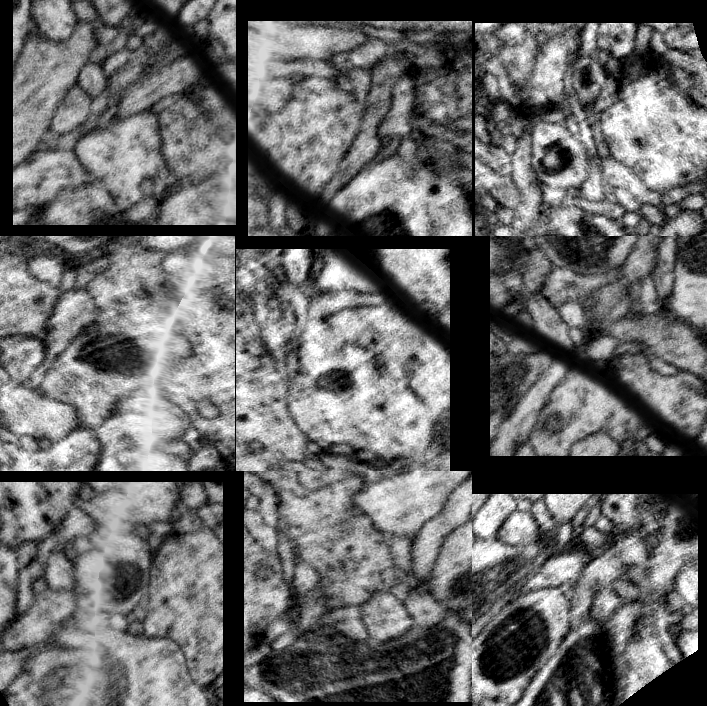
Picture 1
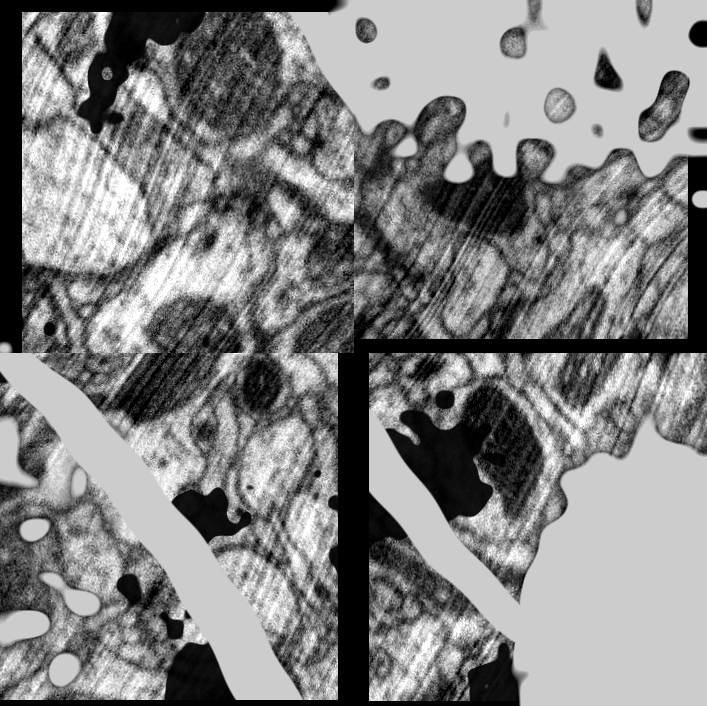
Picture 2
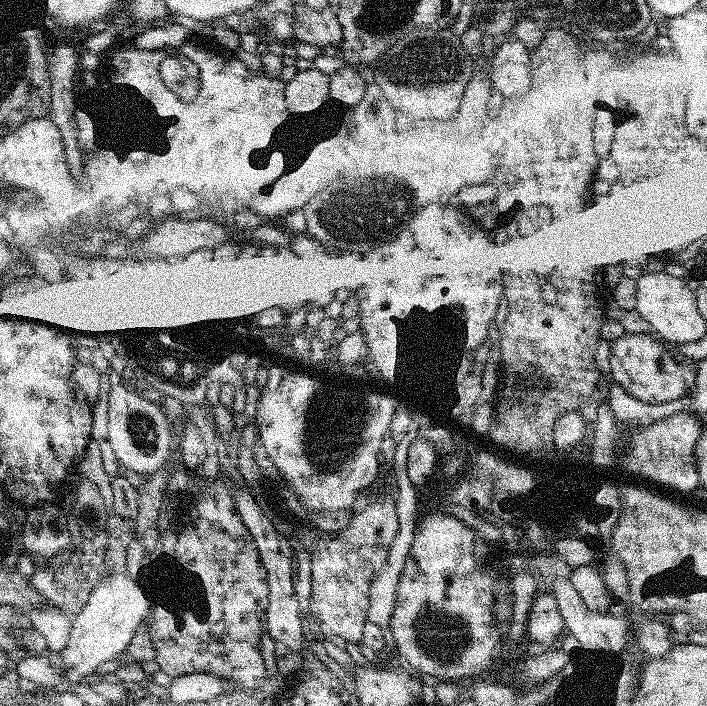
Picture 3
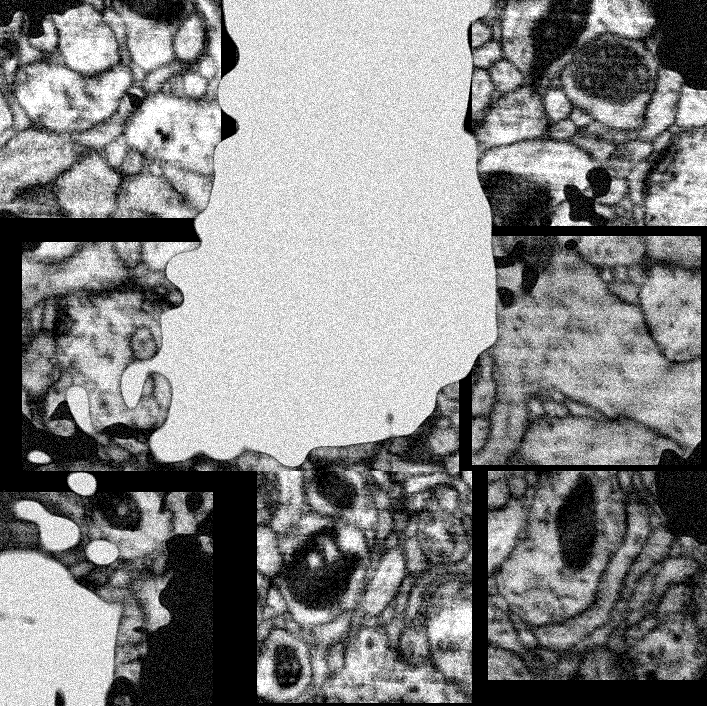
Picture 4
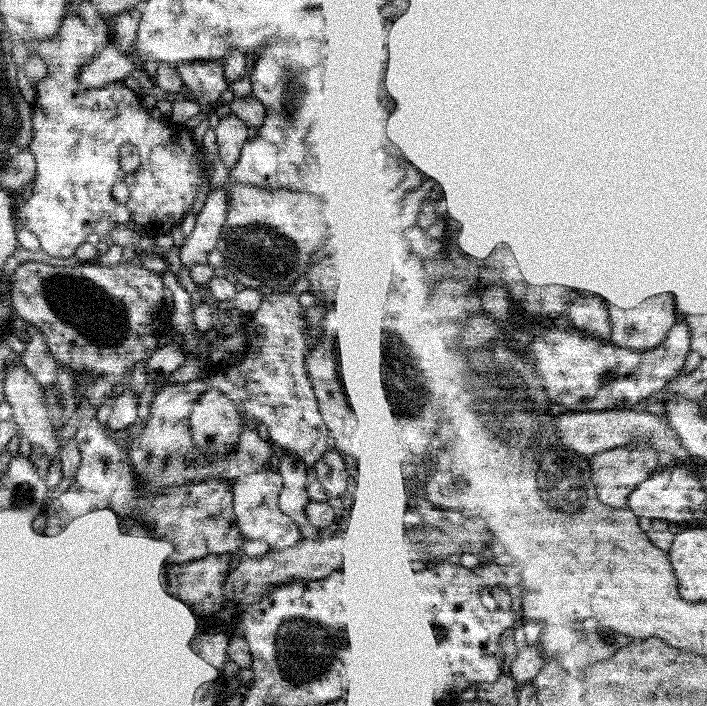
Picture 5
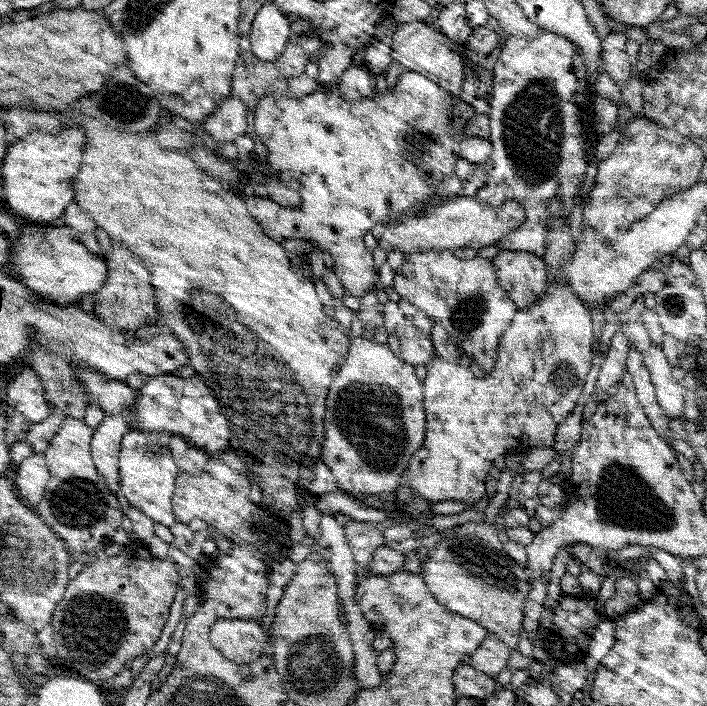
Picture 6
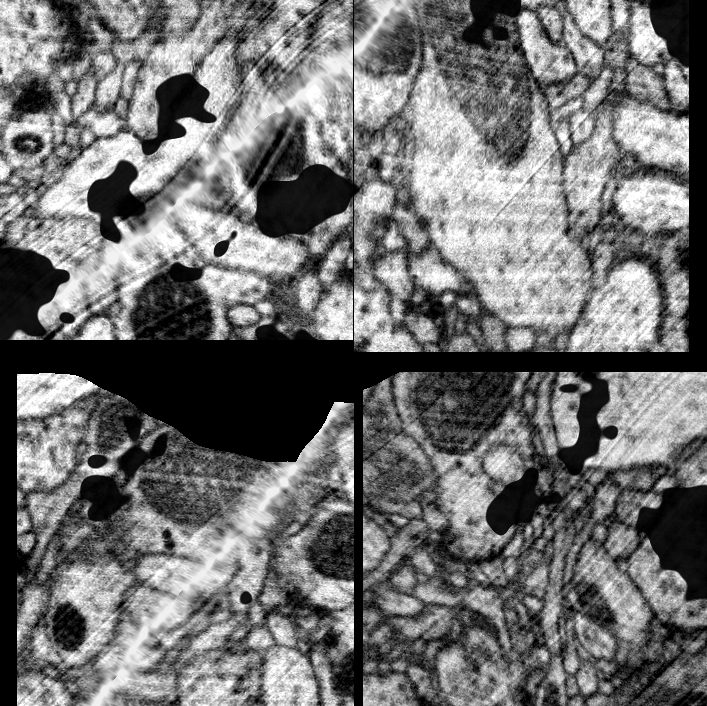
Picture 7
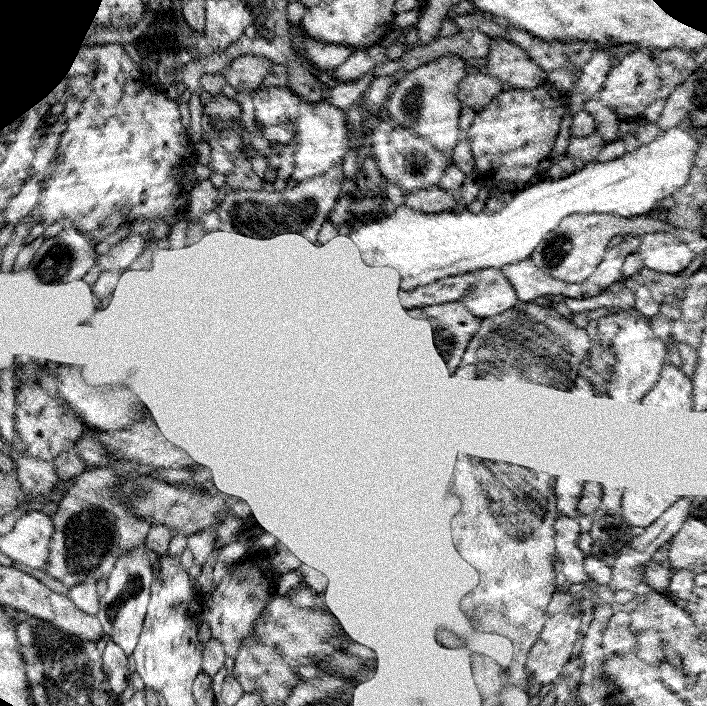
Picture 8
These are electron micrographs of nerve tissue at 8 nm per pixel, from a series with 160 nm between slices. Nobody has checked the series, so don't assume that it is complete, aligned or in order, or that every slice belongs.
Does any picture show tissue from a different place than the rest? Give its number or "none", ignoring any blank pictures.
2

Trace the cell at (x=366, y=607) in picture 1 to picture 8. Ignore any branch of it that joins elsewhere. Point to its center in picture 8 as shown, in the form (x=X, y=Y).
(x=663, y=252)

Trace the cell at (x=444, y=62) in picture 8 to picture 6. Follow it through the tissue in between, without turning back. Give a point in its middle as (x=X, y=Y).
(x=470, y=573)

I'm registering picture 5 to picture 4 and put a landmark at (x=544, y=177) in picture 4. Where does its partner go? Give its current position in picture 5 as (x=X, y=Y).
(x=300, y=228)

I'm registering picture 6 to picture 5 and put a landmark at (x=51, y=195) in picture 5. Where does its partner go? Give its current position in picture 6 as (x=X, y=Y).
(x=687, y=620)

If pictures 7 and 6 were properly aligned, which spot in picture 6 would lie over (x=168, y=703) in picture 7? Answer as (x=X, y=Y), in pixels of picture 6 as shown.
(x=248, y=473)

